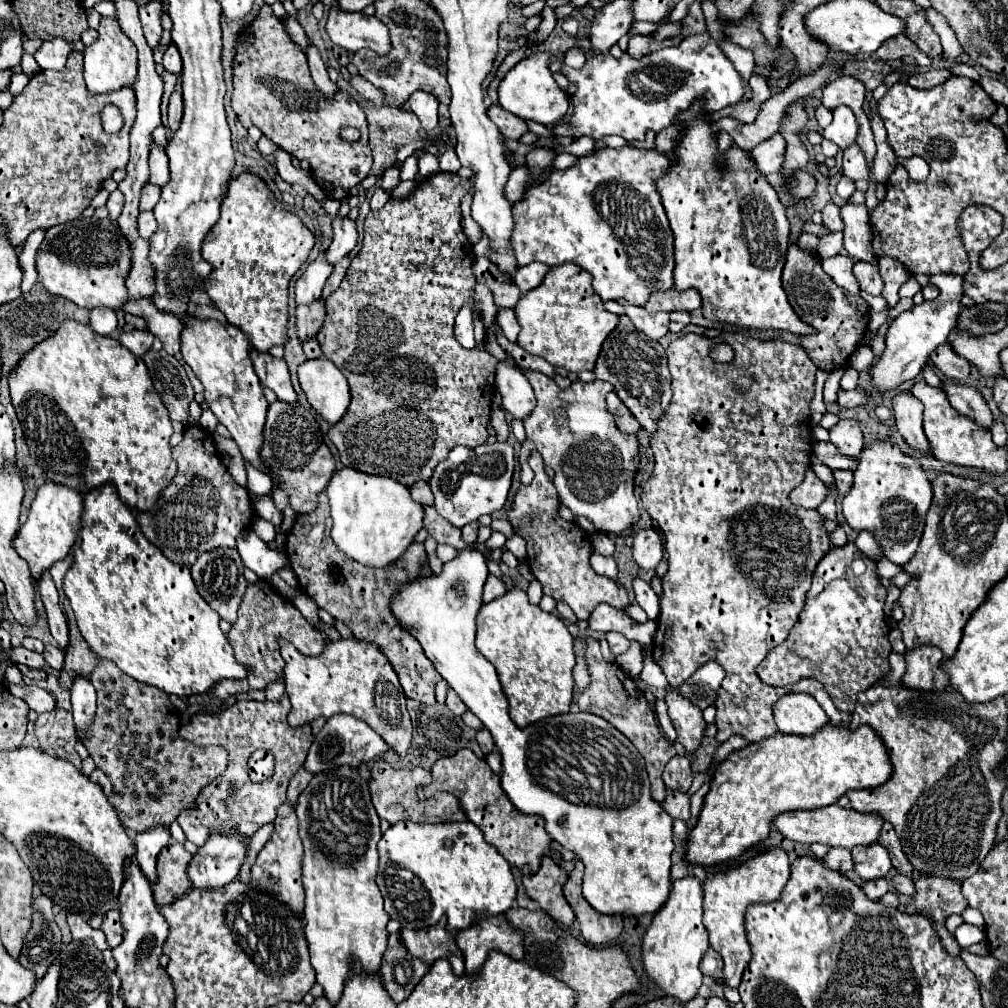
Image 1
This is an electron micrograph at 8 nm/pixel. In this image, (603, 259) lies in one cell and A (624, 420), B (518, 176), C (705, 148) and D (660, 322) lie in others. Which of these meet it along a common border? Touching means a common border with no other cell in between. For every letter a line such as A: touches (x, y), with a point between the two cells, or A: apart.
A: apart
B: touches (524, 195)
C: touches (668, 221)
D: touches (630, 303)

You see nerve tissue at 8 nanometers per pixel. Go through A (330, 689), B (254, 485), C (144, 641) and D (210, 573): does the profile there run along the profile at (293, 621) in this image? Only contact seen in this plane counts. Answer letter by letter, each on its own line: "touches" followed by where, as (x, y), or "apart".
A: touches (297, 651)
B: apart
C: touches (235, 656)
D: touches (239, 605)

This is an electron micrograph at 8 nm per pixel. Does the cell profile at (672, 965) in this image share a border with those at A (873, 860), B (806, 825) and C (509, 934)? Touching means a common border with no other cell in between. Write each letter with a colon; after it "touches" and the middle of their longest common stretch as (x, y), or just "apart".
A: apart
B: apart
C: apart

